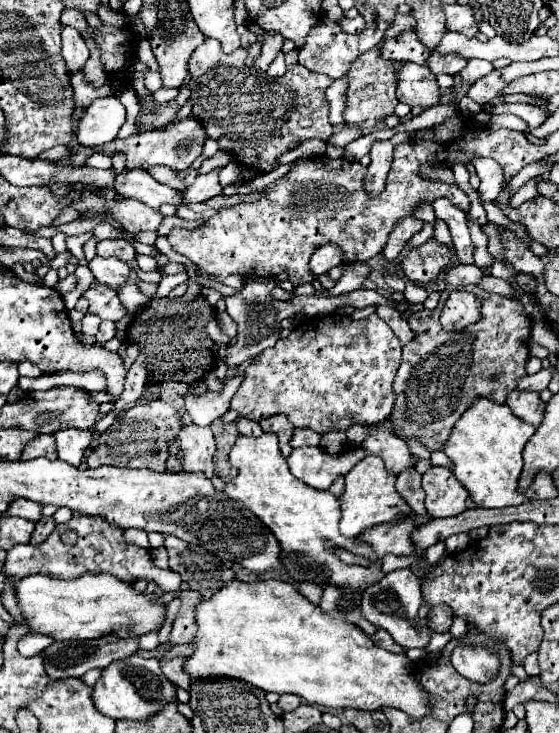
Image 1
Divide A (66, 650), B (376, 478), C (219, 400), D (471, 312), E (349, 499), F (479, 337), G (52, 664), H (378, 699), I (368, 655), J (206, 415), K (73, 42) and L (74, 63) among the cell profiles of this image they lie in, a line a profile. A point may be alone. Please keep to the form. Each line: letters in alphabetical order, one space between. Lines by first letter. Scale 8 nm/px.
A G
B E
C J
D
F
H I
K L

